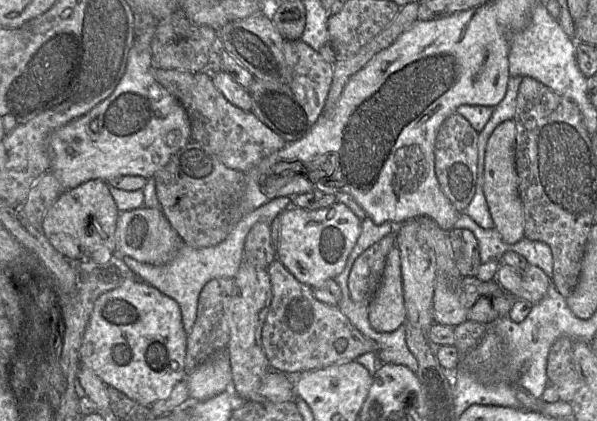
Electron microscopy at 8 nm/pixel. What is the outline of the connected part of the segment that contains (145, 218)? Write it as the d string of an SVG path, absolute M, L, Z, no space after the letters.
M141 208L120 213L116 226L116 251L139 262L163 265L171 261L183 241L166 219L161 208Z

